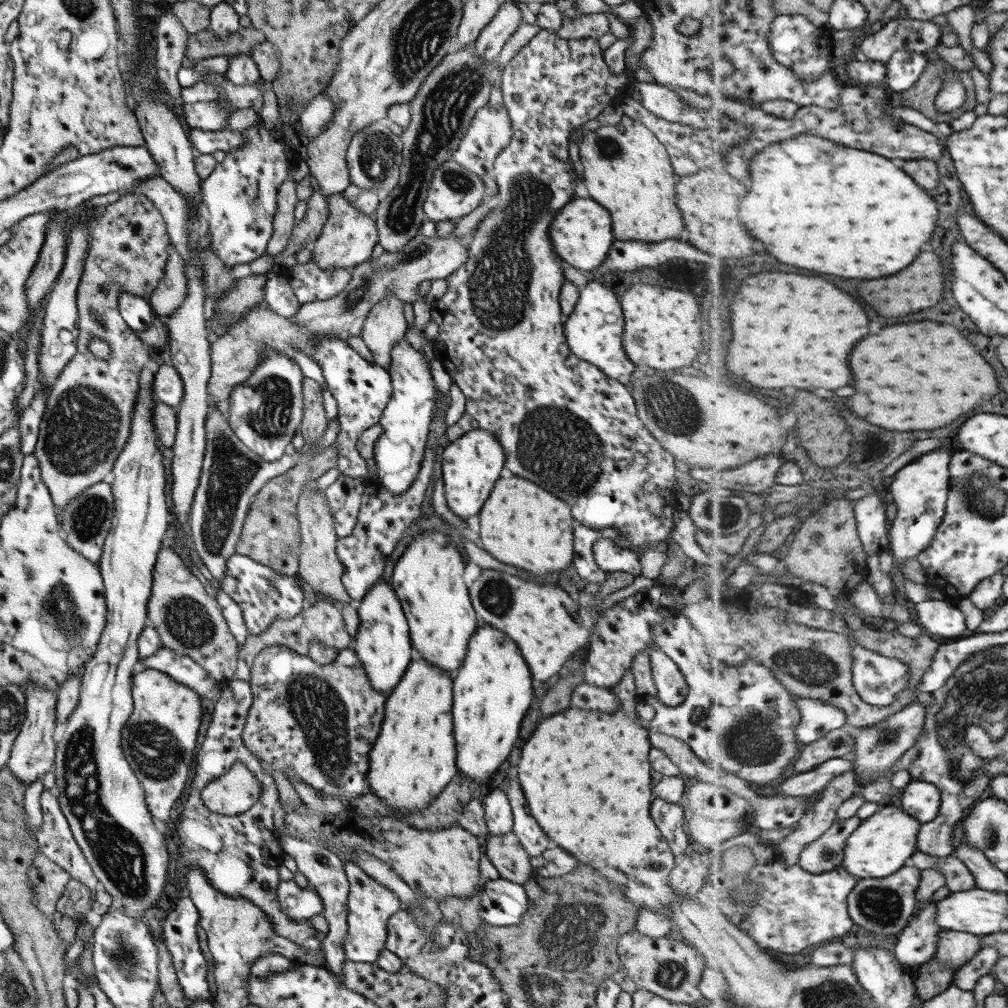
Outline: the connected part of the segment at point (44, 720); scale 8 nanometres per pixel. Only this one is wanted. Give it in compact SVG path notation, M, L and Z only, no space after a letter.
M26 682L24 686L21 686L21 690L24 692L25 720L13 741L6 766L17 781L29 786L29 784L35 783L39 776L45 775L53 769L56 693L55 690L42 690L40 686L32 684L32 682Z

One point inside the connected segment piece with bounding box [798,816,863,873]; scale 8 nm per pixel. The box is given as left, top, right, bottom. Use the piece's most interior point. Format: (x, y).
(827, 853)

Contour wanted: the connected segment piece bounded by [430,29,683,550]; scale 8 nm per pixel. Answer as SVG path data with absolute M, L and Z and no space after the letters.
M540 29L540 31L538 31L530 39L530 41L524 46L522 46L519 51L515 54L515 56L509 60L509 62L505 65L501 73L500 89L503 98L502 105L505 107L509 120L511 121L510 143L501 152L498 152L498 155L495 157L495 160L492 164L492 175L496 182L496 195L498 205L495 205L493 206L493 208L490 208L487 215L483 217L483 220L478 222L475 235L473 236L471 242L469 242L469 245L467 245L467 258L463 261L463 264L460 264L451 274L449 274L449 276L446 276L445 282L447 285L447 292L443 292L443 296L441 296L439 299L431 300L430 318L431 321L433 321L439 329L437 332L437 337L434 339L434 342L432 344L433 356L435 360L441 363L441 365L445 366L447 370L450 370L452 372L452 382L454 382L460 388L461 392L463 393L463 396L466 399L464 411L461 417L451 427L447 427L447 430L444 433L444 437L442 439L443 443L453 442L454 440L459 439L459 436L463 436L465 432L469 432L471 430L485 430L485 432L491 432L491 434L493 434L493 438L499 441L499 444L503 449L503 454L505 455L504 467L507 468L507 470L513 470L513 474L515 474L515 476L523 476L525 480L531 480L533 484L537 484L537 486L541 486L543 490L547 490L547 492L551 492L553 496L557 496L559 500L571 500L571 498L585 498L585 496L589 496L589 500L587 500L587 502L567 502L567 504L571 506L571 516L577 516L575 520L577 520L579 524L583 524L583 526L586 526L587 528L592 528L593 530L599 530L600 528L614 528L617 531L617 534L619 534L619 541L623 545L630 549L635 549L637 546L639 546L641 550L645 550L646 548L654 547L657 542L665 540L665 538L667 538L667 534L670 532L670 527L673 526L673 516L671 514L673 514L675 510L678 510L678 500L676 499L676 494L677 492L680 492L682 490L681 487L678 487L681 484L678 475L682 474L683 470L676 463L675 458L672 456L672 454L669 451L663 449L662 446L659 445L658 442L655 440L655 438L650 436L648 430L645 430L645 428L643 428L643 423L639 422L639 417L636 415L636 408L634 405L633 397L630 395L629 390L624 386L624 382L620 383L617 379L609 378L606 374L603 374L603 372L593 367L589 362L585 362L585 360L580 360L579 358L577 358L577 356L573 356L573 354L569 352L565 340L565 335L563 335L561 311L559 310L559 304L557 302L557 297L559 297L559 290L561 290L561 286L564 283L563 271L561 270L561 264L559 263L560 258L556 255L554 248L551 248L551 242L549 242L549 238L547 238L548 223L554 216L557 216L558 210L564 204L567 204L571 198L575 197L573 195L573 193L575 192L575 184L577 184L578 181L581 181L581 178L579 177L579 175L577 175L577 173L575 173L575 170L571 166L571 162L567 157L567 144L568 138L570 138L570 132L574 130L574 128L582 126L582 124L585 124L588 120L596 118L596 116L602 111L605 106L607 106L607 104L615 103L615 101L621 102L623 99L627 98L619 97L616 94L616 91L617 89L627 89L625 83L629 83L629 85L631 85L631 90L633 89L633 85L632 83L630 83L630 77L628 77L628 75L629 74L625 74L625 70L623 70L623 72L621 72L621 74L617 76L614 76L613 73L609 72L609 67L605 64L605 61L603 60L602 48L599 48L598 39L580 38L565 40L564 38L559 38L556 34L553 33L553 31L549 31L547 29Z

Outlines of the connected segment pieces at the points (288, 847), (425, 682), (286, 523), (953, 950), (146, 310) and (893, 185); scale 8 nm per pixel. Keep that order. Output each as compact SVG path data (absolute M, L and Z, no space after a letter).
M281 834L279 843L284 853L287 853L296 864L296 870L299 870L305 878L305 888L311 889L317 893L321 902L321 916L328 924L328 931L320 942L322 948L322 957L324 958L323 967L326 968L334 978L338 978L343 983L342 963L345 953L342 942L347 932L346 923L346 898L348 895L348 882L342 867L342 861L333 851L329 851L322 845L317 845L309 841L301 841L297 838L289 837L287 834Z
M415 656L409 661L399 682L390 690L384 700L383 720L368 754L367 784L369 793L379 798L389 808L391 817L417 812L429 806L439 792L457 775L456 748L452 733L452 676L443 669L429 664L424 658Z
M334 442L311 459L296 463L285 472L270 478L248 505L234 548L235 553L249 557L253 562L259 562L279 575L295 575L300 553L299 521L296 513L298 498L310 480L318 478L329 468L336 468L336 458L336 442Z
M945 930L942 931L940 937L934 957L942 963L953 965L955 970L967 964L982 948L980 935L970 932Z
M119 293L118 298L117 309L125 325L135 333L148 330L155 315L147 299L129 293Z
M800 134L795 138L782 140L782 142L764 148L763 152L759 156L755 156L755 160L751 162L751 176L753 176L753 190L749 192L747 200L743 200L743 222L747 224L747 228L751 228L751 234L771 250L771 254L775 258L779 258L781 262L791 264L791 266L799 266L799 268L807 268L807 270L815 270L815 272L827 272L827 274L835 274L835 276L843 276L843 278L873 280L873 278L891 276L891 274L897 274L913 264L913 260L921 254L923 244L927 244L931 240L931 236L937 228L937 220L939 220L937 202L905 170L895 166L885 156L849 148L844 144L835 144L831 140L814 134Z

